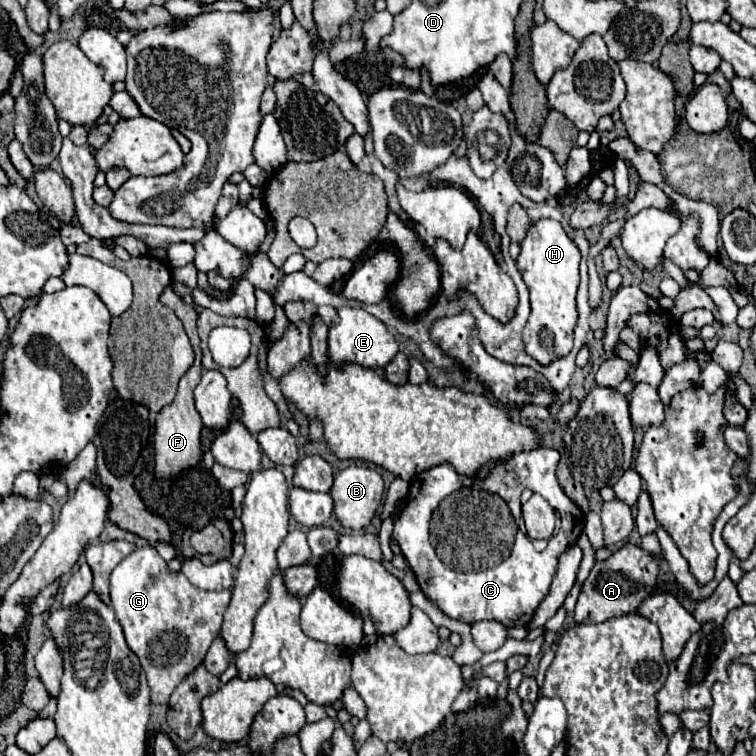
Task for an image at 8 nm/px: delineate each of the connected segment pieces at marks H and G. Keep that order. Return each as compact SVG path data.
M541 219L531 225L517 267L531 295L531 315L523 331L523 347L541 365L549 365L555 359L565 357L573 347L573 327L577 323L575 293L579 287L579 249L567 237L559 221Z
M145 545L127 555L111 573L111 605L123 627L127 645L139 657L143 671L147 673L147 683L151 687L151 703L167 703L175 687L203 663L215 635L221 631L223 613L229 605L231 591L203 591L187 581L179 571L171 571L167 561L157 553L153 545Z

